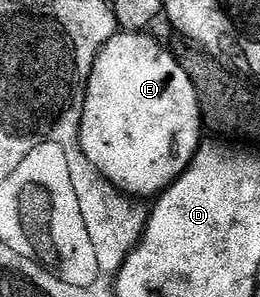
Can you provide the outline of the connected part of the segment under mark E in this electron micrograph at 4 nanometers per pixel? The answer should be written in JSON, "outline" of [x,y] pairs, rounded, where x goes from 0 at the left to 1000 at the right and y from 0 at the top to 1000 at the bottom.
{"outline":[[[454,108],[412,148],[396,172],[381,178],[365,205],[365,226],[354,229],[354,249],[342,256],[338,293],[327,320],[323,387],[315,418],[350,455],[350,495],[342,492],[338,532],[373,569],[388,572],[392,589],[423,620],[438,623],[481,657],[515,657],[512,650],[592,650],[615,657],[665,620],[681,599],[700,596],[742,552],[742,532],[777,505],[777,481],[762,465],[762,370],[758,337],[746,323],[750,279],[735,279],[715,256],[700,219],[700,195],[658,168],[631,165],[581,118],[531,118],[523,108]]]}

